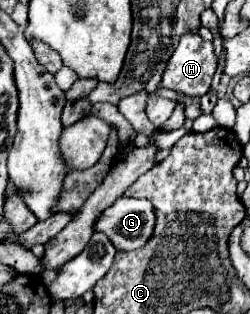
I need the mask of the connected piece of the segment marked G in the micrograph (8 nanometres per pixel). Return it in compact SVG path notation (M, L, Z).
M122 196L98 216L94 232L106 234L116 250L136 250L152 236L154 222L154 208L148 200Z

